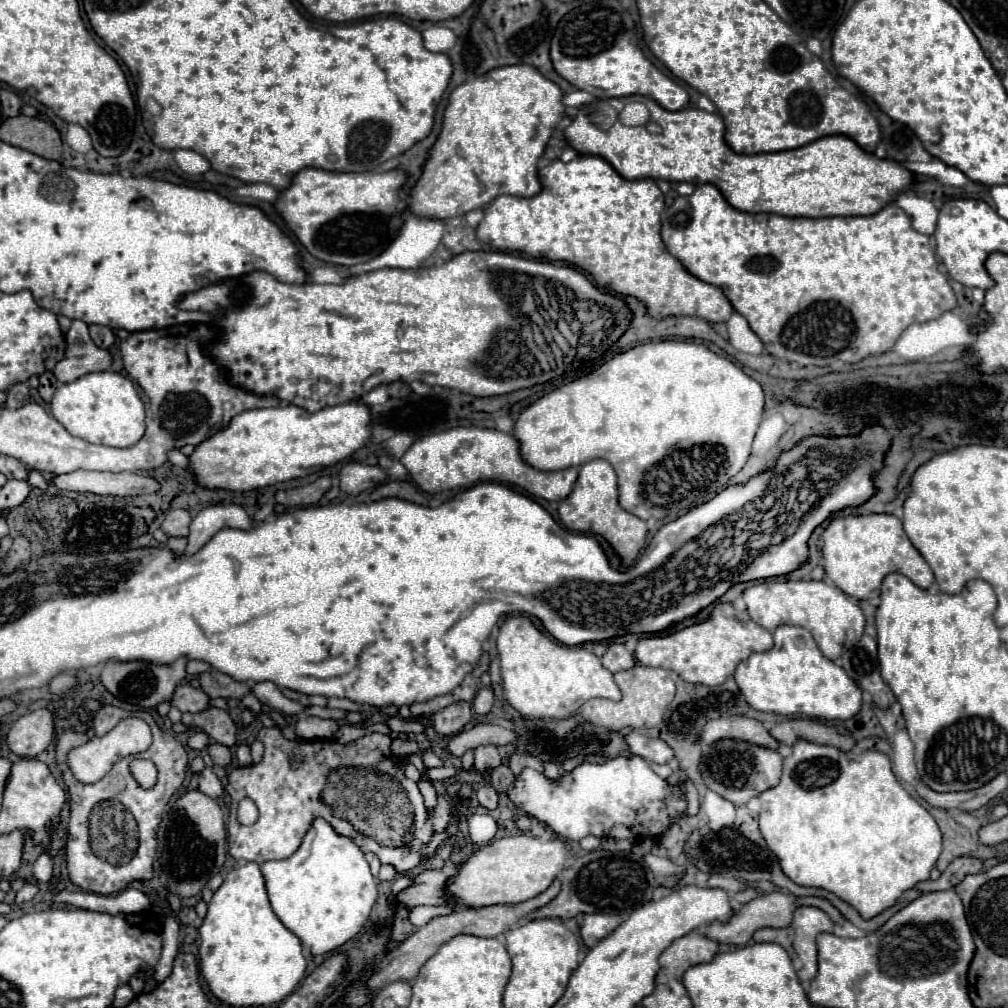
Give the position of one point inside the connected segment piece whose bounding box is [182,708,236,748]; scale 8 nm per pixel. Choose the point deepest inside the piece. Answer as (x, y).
(217, 723)

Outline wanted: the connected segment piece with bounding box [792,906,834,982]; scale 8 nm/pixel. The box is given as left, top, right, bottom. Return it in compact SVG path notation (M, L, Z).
M800 906L794 912L792 928L796 932L796 936L794 936L794 950L796 950L798 958L804 964L798 970L798 976L800 976L802 982L804 980L812 980L816 976L816 970L818 970L816 968L816 936L820 932L832 932L834 922L820 908Z

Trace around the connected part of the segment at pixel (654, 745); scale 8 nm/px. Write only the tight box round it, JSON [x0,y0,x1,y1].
[626,730,674,764]

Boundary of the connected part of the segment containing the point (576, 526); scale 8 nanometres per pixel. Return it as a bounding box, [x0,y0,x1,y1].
[558,460,646,566]

